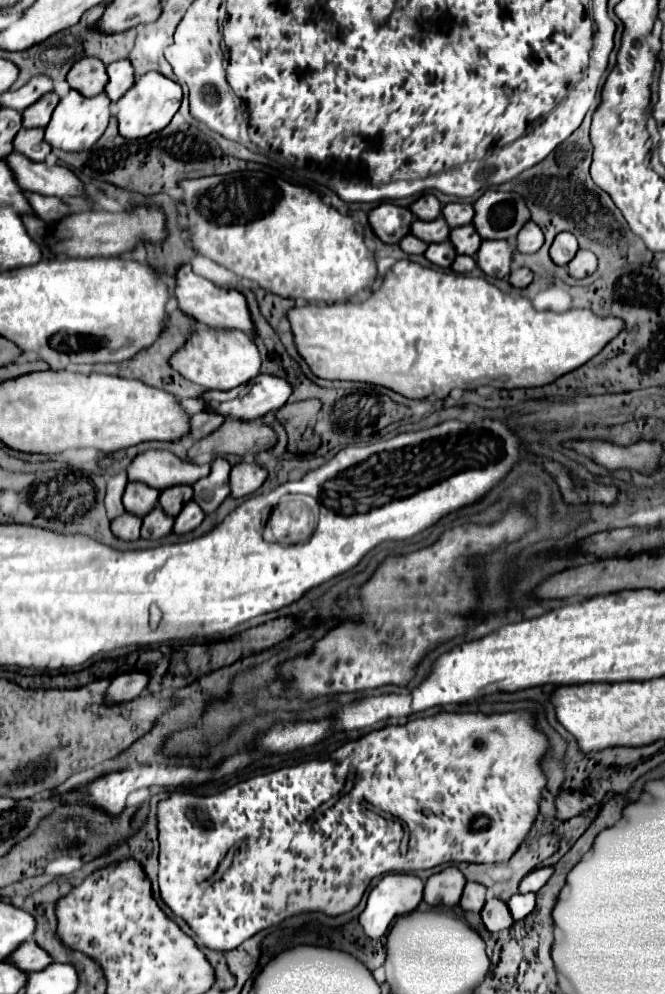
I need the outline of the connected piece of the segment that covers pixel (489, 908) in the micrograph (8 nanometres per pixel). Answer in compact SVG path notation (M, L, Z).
M488 898L482 910L482 920L490 932L500 932L506 930L514 924L512 912L508 910L506 902L500 902L498 898Z

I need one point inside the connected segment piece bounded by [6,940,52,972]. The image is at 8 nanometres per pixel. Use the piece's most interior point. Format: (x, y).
(29, 957)

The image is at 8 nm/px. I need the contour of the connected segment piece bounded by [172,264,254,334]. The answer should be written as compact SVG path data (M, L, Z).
M190 264L180 266L180 270L176 270L176 286L174 286L172 294L178 302L178 308L184 314L190 314L190 318L194 318L196 322L200 322L204 326L226 328L226 330L242 330L246 334L254 332L254 324L250 320L250 312L248 312L244 296L238 290L226 290L226 288L214 286L210 280L194 274Z

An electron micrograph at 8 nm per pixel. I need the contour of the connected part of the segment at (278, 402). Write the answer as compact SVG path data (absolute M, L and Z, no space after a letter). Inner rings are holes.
M260 374L256 378L252 378L248 384L220 392L220 390L206 390L200 394L200 398L204 398L204 402L208 402L208 410L216 412L216 414L224 414L226 418L240 418L240 420L256 420L262 418L266 412L274 412L278 408L282 408L288 398L292 394L292 388L286 380L276 378L276 376L266 376Z

